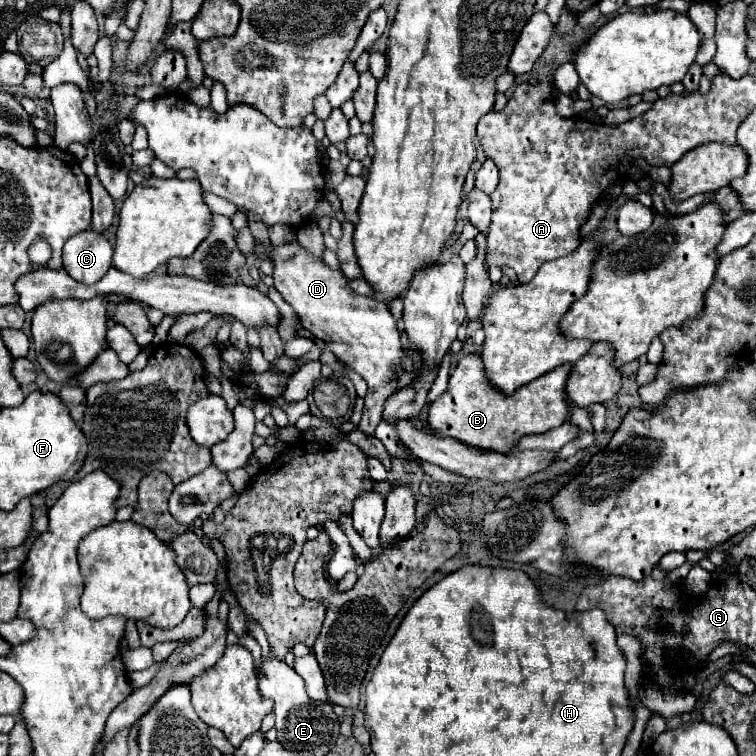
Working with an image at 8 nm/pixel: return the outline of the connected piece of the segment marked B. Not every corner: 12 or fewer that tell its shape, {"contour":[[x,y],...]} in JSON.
{"contour":[[464,355],[428,423],[510,453],[566,421],[572,363],[504,395]]}

